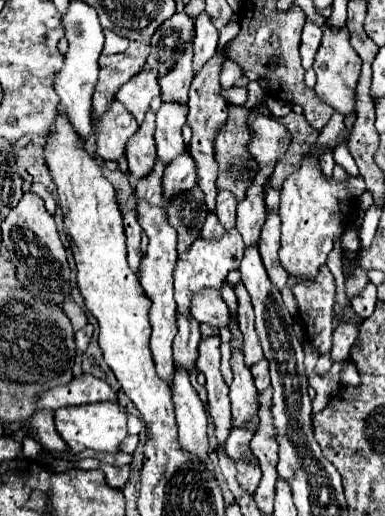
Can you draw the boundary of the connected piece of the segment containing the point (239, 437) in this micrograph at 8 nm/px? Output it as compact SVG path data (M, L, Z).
M235 430L229 434L227 438L227 454L229 456L249 456L247 462L257 462L259 466L259 460L253 456L251 448L249 448L249 440L253 438L251 434L253 430Z

